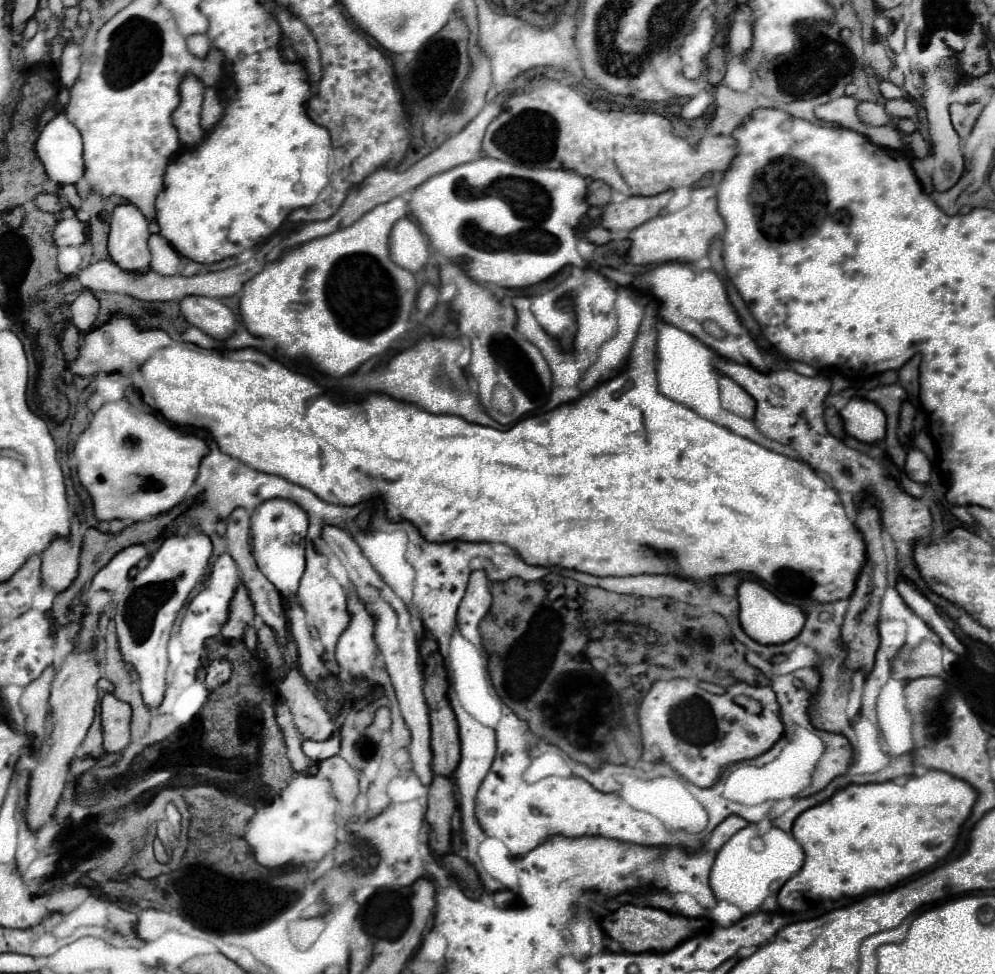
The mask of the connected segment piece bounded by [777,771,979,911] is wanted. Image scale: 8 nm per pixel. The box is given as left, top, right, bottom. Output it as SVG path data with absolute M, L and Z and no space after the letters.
M927 771L923 777L911 777L905 785L885 781L849 785L837 791L825 803L801 813L793 823L793 837L805 851L805 863L779 891L779 905L785 911L805 911L811 901L859 897L867 891L881 891L933 867L953 851L961 825L969 819L977 797L977 791L969 783L953 779L953 775L945 775L943 771Z

